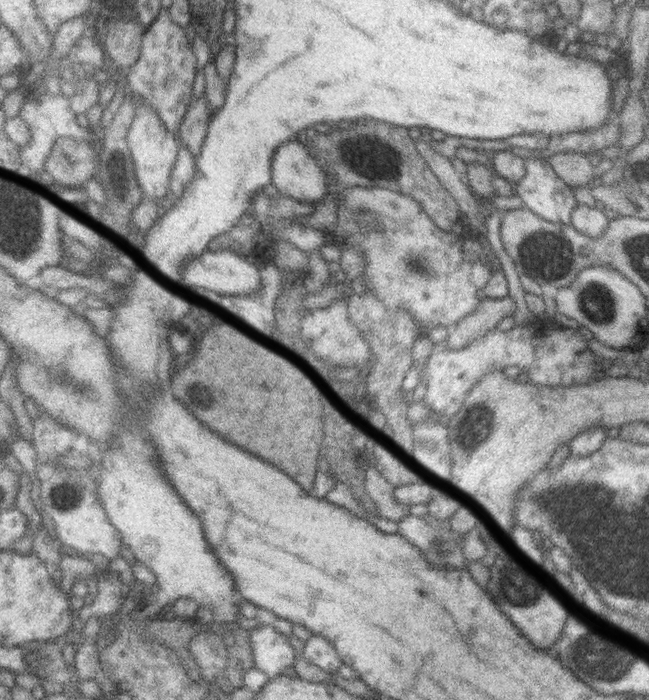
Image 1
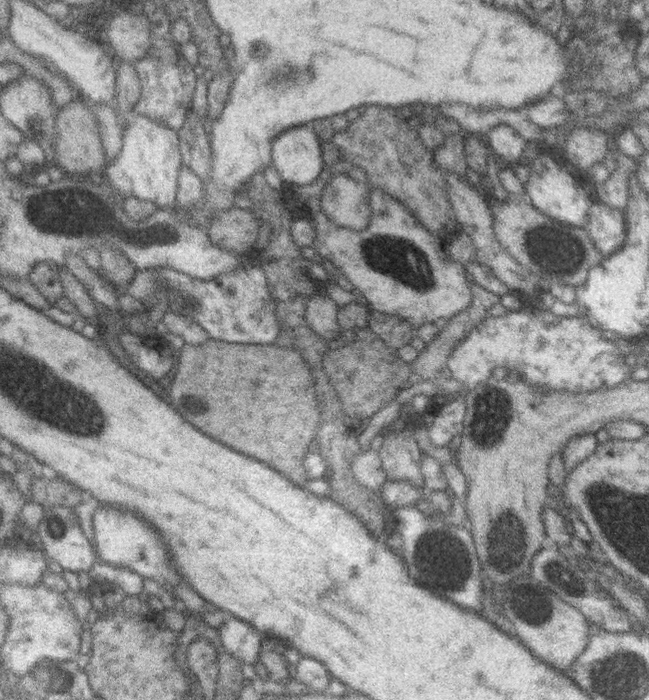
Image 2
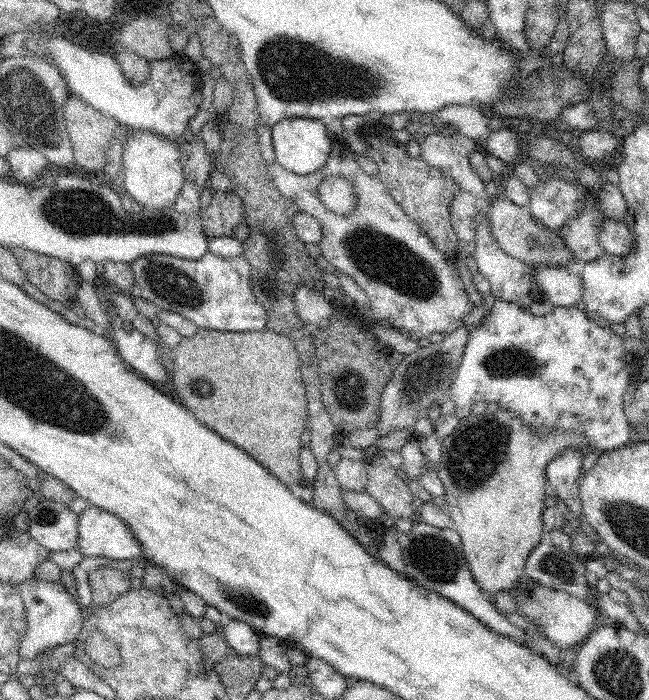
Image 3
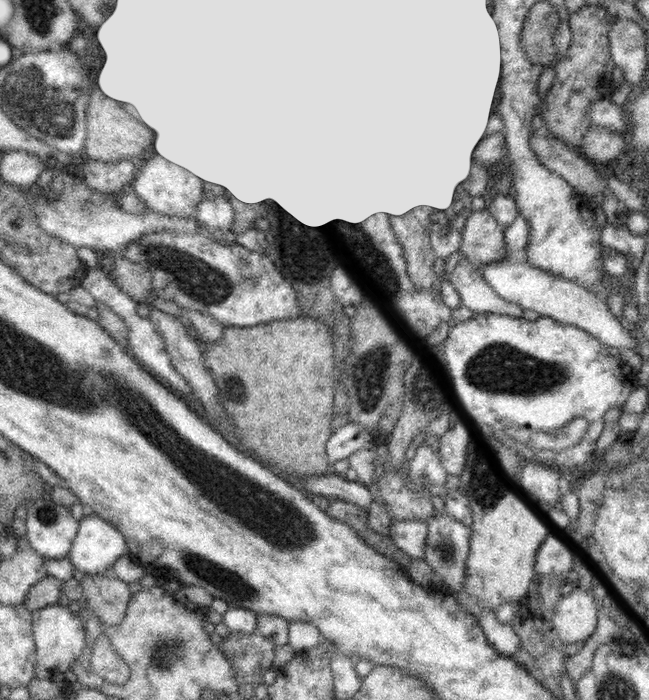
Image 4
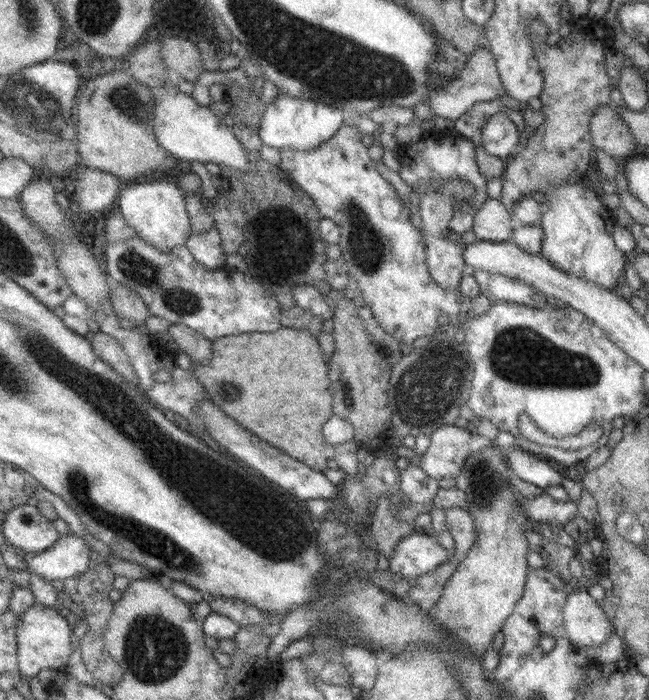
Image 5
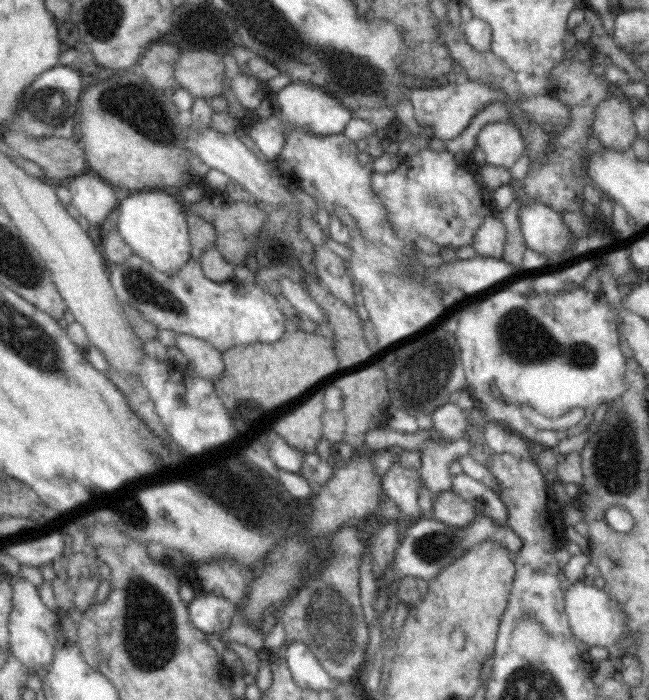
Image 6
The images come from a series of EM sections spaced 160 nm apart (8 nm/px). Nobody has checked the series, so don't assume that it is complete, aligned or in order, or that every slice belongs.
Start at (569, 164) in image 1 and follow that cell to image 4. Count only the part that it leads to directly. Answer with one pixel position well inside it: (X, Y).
(599, 144)

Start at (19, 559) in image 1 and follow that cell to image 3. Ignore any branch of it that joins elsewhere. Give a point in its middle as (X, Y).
(56, 618)

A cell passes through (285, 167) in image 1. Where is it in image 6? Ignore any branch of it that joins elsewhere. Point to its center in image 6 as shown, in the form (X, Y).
(300, 106)

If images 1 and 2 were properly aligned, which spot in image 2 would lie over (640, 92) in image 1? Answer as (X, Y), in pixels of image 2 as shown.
(646, 63)

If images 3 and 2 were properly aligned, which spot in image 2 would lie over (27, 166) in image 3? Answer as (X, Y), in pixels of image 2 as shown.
(27, 167)

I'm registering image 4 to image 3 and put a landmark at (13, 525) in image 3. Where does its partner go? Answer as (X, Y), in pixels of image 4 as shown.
(19, 528)

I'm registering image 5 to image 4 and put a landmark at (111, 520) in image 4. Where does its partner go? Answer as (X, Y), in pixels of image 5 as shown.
(99, 526)

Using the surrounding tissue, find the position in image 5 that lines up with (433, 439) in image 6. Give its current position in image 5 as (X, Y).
(439, 452)

